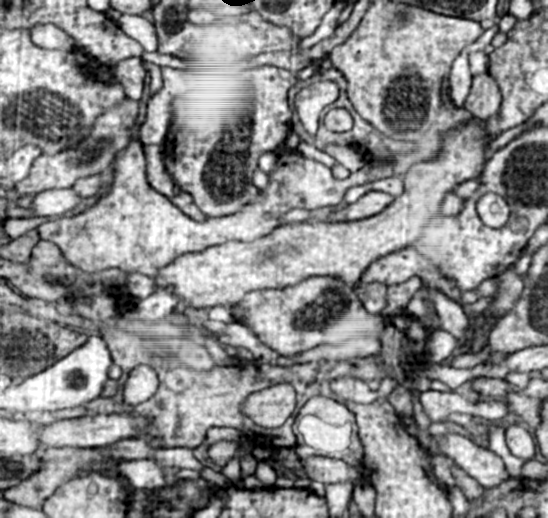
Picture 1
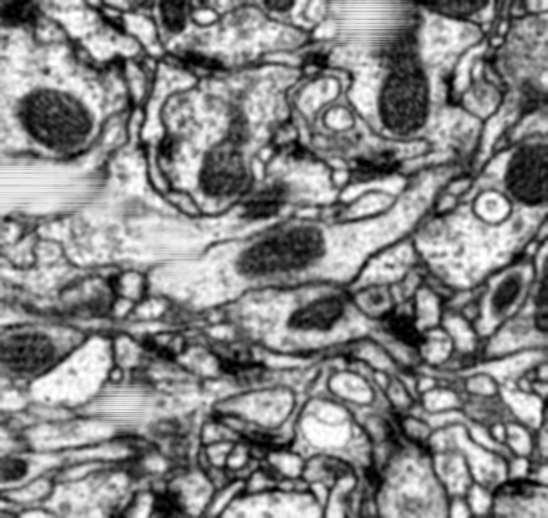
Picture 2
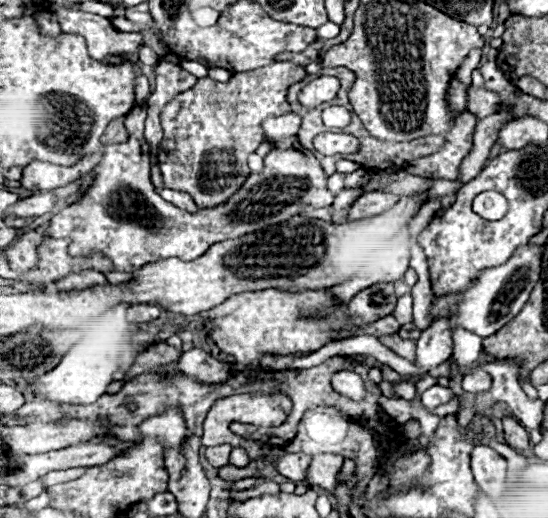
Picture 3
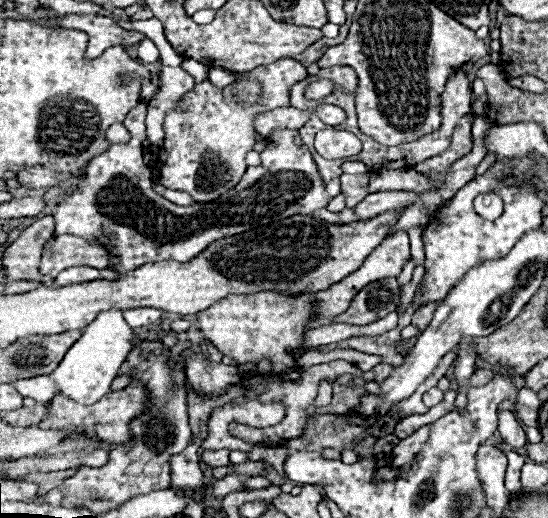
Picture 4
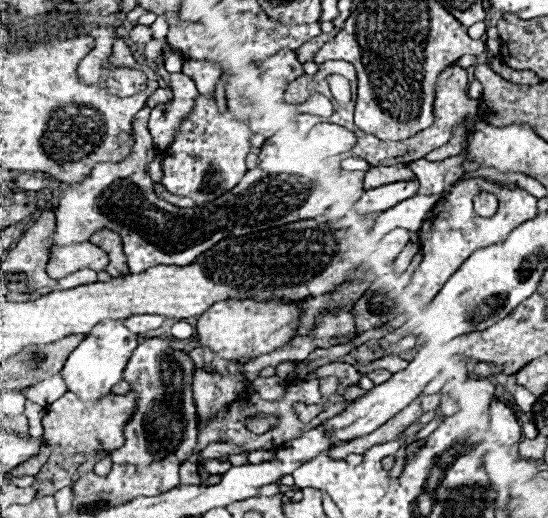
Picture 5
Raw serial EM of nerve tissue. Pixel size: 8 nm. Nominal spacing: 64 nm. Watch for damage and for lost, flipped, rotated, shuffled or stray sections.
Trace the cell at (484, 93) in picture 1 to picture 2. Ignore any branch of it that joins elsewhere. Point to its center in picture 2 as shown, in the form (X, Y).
(483, 100)

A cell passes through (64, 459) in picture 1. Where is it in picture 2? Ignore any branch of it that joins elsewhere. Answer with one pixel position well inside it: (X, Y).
(39, 490)

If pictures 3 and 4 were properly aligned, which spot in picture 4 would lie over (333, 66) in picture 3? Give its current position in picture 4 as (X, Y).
(333, 66)

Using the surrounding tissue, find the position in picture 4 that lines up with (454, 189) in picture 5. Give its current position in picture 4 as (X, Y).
(457, 194)

